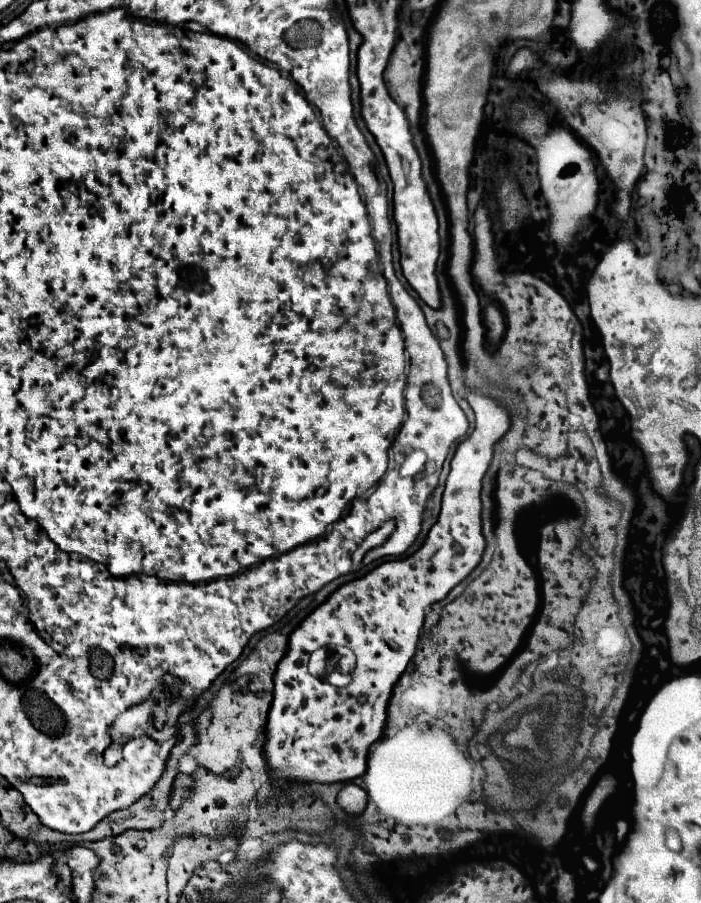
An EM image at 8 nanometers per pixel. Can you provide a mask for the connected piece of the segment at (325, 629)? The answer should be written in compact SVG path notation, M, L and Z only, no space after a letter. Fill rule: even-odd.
M467 392L467 400L477 416L475 430L457 446L441 514L423 546L403 560L383 562L363 578L339 586L289 636L287 652L273 676L273 704L263 746L275 788L287 788L291 782L347 782L365 774L367 750L381 738L393 684L415 654L425 608L443 600L481 560L485 548L479 500L481 478L493 458L493 444L509 428L509 414L499 402L477 392ZM329 644L347 646L357 656L353 678L343 688L321 682L307 666L311 652Z

